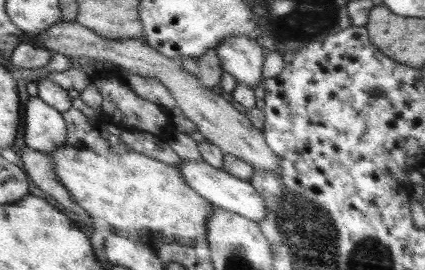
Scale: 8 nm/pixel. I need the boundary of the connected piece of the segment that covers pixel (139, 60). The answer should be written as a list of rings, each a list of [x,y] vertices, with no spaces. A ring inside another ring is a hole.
[[[61,20],[55,26],[51,26],[43,34],[33,34],[33,39],[49,48],[53,53],[60,52],[67,57],[88,56],[100,61],[106,60],[113,65],[119,66],[121,70],[131,71],[131,73],[141,74],[147,77],[155,77],[171,91],[177,107],[183,114],[197,125],[197,130],[205,136],[208,142],[218,146],[225,154],[235,156],[245,163],[251,164],[256,169],[281,173],[280,160],[266,144],[263,133],[251,124],[246,113],[241,113],[231,105],[229,98],[221,91],[212,90],[203,86],[191,72],[185,68],[175,66],[175,62],[155,48],[151,48],[145,41],[129,40],[105,40],[95,34],[89,28],[81,26],[77,21]]]

